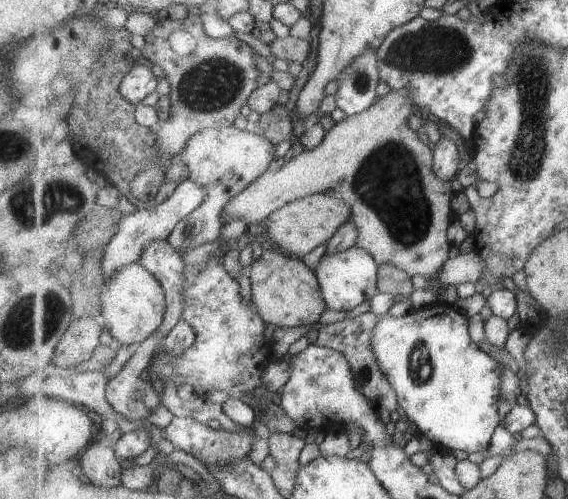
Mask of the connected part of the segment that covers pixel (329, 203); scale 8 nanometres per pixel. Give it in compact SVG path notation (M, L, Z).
M328 192L310 194L274 211L267 219L267 231L277 245L293 256L303 258L325 241L329 241L351 219L352 207L343 196L329 195Z

